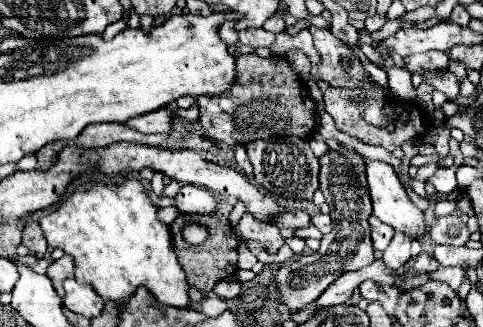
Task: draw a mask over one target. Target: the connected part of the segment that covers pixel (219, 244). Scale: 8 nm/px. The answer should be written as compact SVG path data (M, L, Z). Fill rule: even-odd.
M220 200L218 202L218 210L214 212L214 216L188 216L188 214L182 214L180 218L176 218L172 224L170 224L170 232L172 232L172 244L174 244L174 252L178 256L178 262L180 266L184 268L186 276L188 276L188 282L190 286L198 288L202 294L208 294L216 282L236 274L238 270L238 240L236 236L232 234L232 228L230 228L230 222L228 222L228 212L232 210L232 204L228 204L226 200ZM188 222L194 222L194 224L204 224L210 232L208 240L202 244L202 246L190 246L184 242L182 238L182 228L184 224Z

